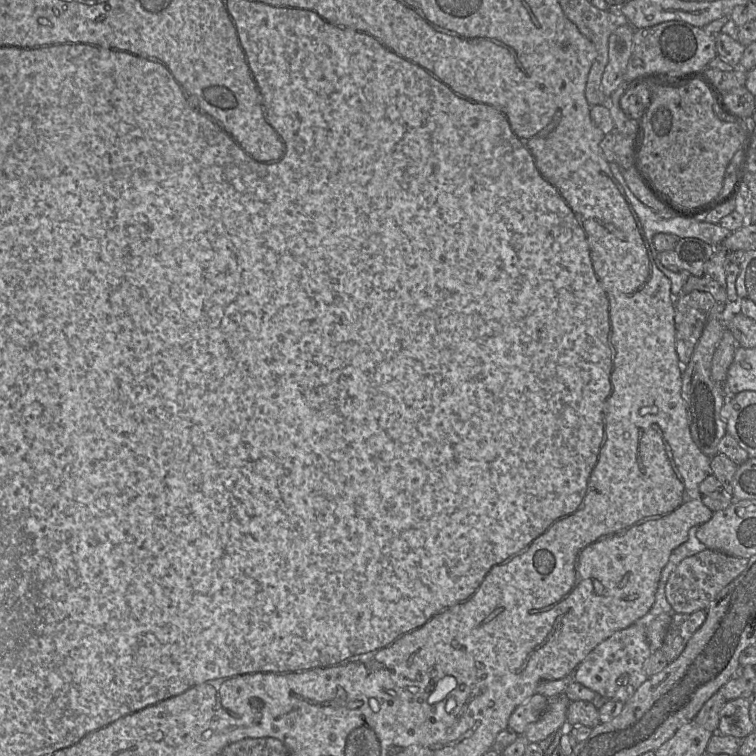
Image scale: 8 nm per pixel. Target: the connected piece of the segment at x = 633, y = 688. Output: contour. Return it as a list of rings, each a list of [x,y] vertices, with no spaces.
[[[632,624],[601,642],[574,671],[574,681],[605,697],[608,701],[627,702],[649,678],[647,661],[651,650],[646,626]]]

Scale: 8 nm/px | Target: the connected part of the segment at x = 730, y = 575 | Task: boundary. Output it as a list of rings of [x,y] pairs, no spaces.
[[[710,549],[683,559],[670,574],[665,587],[666,599],[673,612],[690,614],[699,610],[706,611],[721,590],[745,570],[747,563],[746,558]]]

